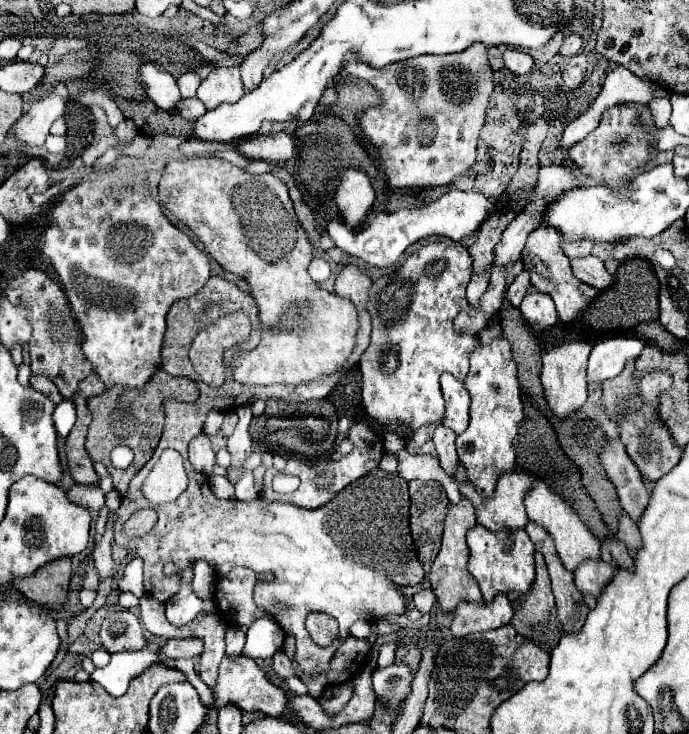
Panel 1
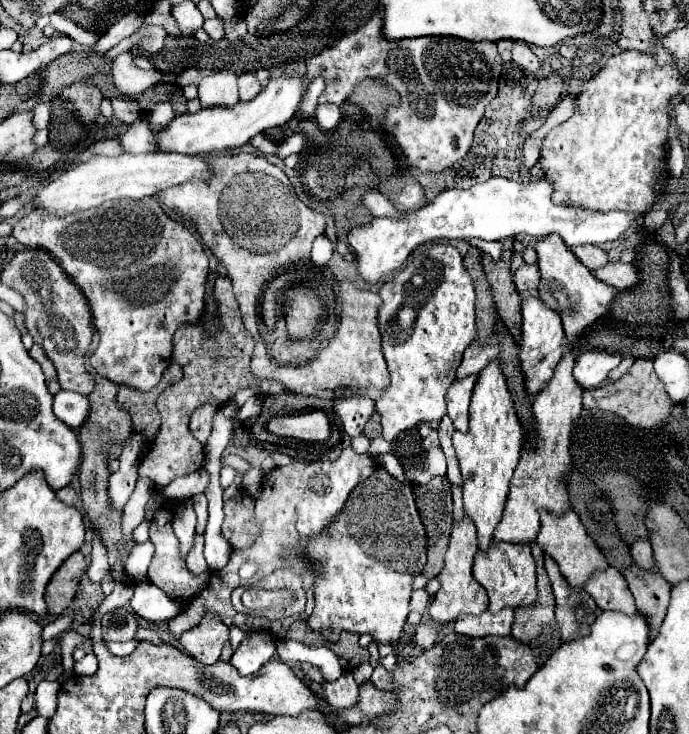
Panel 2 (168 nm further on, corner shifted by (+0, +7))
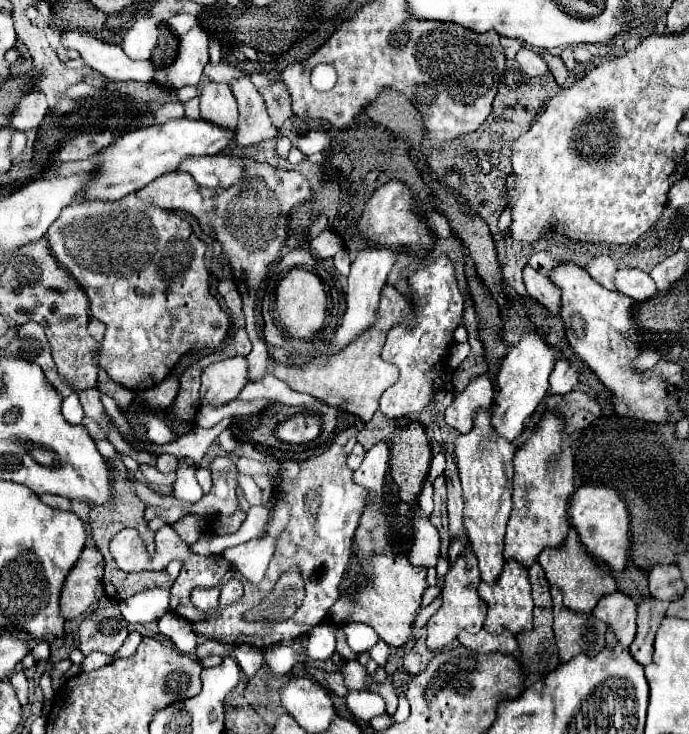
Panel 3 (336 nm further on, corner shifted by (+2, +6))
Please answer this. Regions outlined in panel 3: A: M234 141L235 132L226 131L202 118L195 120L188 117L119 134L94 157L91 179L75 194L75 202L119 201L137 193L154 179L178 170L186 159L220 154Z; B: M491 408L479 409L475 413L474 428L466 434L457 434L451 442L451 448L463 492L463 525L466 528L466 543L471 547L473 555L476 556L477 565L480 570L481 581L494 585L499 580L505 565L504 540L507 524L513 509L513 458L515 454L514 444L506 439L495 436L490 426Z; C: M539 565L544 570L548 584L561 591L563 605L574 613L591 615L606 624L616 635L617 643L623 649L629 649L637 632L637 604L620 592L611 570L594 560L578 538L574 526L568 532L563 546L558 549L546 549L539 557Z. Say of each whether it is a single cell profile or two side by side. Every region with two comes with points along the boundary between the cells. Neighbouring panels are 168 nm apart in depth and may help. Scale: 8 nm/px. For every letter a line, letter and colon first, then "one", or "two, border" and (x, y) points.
A: one
B: one
C: two, border (618, 591), (604, 595), (595, 604), (593, 613)

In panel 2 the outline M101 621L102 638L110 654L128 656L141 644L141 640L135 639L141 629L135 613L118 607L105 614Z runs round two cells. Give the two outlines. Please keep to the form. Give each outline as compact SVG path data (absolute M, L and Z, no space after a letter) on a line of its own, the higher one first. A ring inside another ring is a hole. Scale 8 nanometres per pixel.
M124 607L112 609L111 612L101 618L101 621L104 642L127 642L127 640L133 640L141 629L135 613L128 612Z
M133 639L127 640L127 642L109 641L104 643L105 648L108 649L110 654L118 657L124 657L132 654L132 652L135 652L136 648L138 648L138 645L141 644L141 640Z

